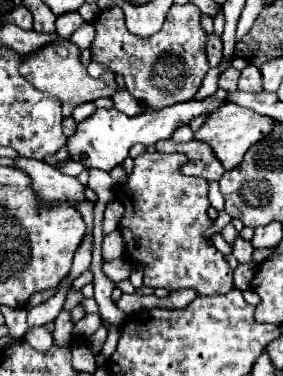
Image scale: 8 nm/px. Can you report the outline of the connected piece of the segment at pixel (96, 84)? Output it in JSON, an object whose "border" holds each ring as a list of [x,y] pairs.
{"border":[[[59,39],[55,43],[45,45],[43,49],[31,53],[27,61],[19,67],[19,73],[39,91],[47,91],[63,103],[63,117],[71,117],[73,109],[81,103],[95,101],[99,97],[113,97],[115,91],[119,89],[117,81],[105,83],[103,79],[93,79],[85,65],[81,63],[81,49],[71,41],[71,39]]]}

